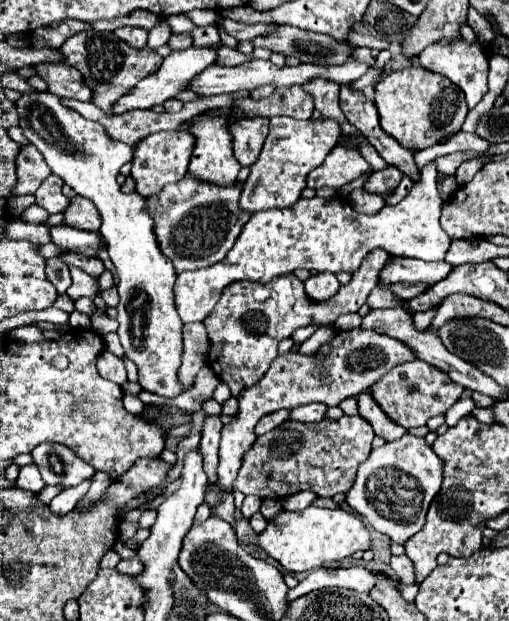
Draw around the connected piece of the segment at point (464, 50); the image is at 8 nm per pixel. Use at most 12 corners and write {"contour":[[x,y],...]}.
{"contour":[[435,43],[419,65],[447,77],[473,109],[487,93],[481,47]]}

